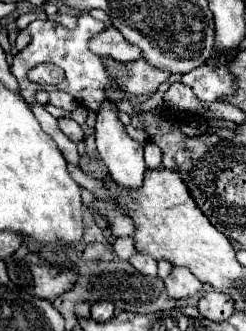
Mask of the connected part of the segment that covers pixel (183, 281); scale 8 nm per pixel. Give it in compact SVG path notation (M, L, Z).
M174 267L172 273L164 279L164 287L166 287L168 297L184 299L202 291L204 285L186 267Z

